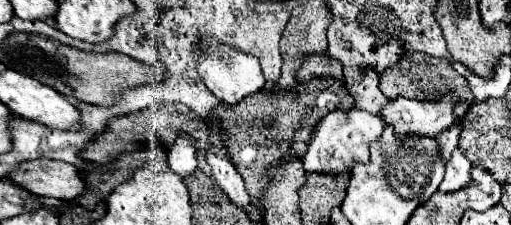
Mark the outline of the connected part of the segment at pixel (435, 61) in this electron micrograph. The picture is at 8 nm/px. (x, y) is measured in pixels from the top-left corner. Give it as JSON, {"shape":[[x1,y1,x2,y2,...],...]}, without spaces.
{"shape":[[407,52,403,54,403,60,395,64,395,68,385,68,383,76,379,78,379,86,389,100,395,100,397,96,415,98,415,100,437,100,447,90,455,90,461,102,473,102,473,94,467,88,467,80,461,74,457,74,445,58,427,56,421,52]]}

